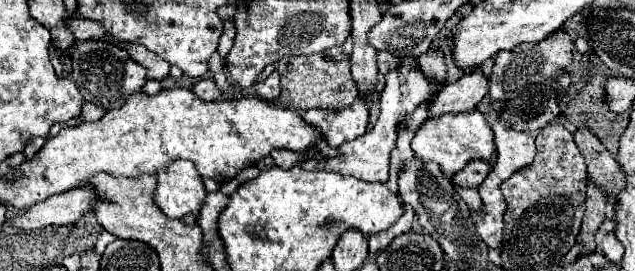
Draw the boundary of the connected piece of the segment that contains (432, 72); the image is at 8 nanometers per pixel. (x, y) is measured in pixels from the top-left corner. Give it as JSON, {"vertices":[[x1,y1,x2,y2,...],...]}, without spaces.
{"vertices":[[430,48,428,52,418,56,420,68,424,70,424,74,428,74,430,78,436,78,438,88,446,82,446,66,444,66,444,52,440,48]]}

